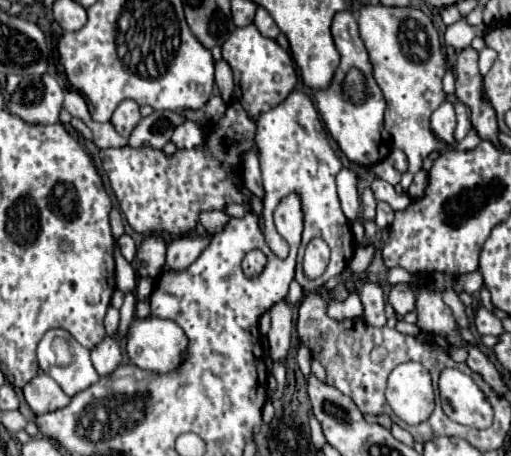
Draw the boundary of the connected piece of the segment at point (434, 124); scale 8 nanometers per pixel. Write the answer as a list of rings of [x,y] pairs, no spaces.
[[[445,101],[443,105],[439,105],[433,111],[433,115],[431,115],[431,131],[445,145],[453,145],[455,143],[453,141],[453,131],[455,131],[455,109],[453,109],[453,103]]]

